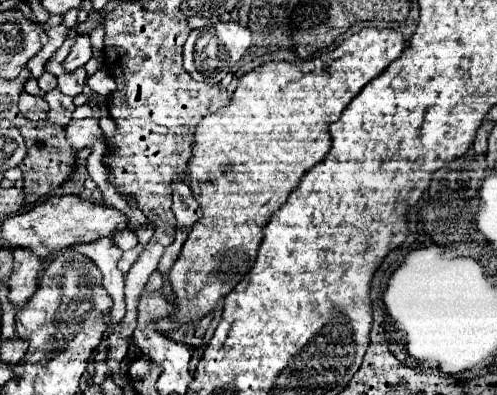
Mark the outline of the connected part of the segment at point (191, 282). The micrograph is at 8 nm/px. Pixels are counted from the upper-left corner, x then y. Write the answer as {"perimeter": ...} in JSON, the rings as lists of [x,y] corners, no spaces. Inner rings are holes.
{"perimeter":[[[368,27],[348,37],[334,51],[310,61],[286,63],[272,61],[248,71],[230,99],[228,107],[206,115],[196,131],[192,159],[188,163],[190,189],[200,203],[204,217],[192,227],[178,261],[170,271],[170,283],[176,293],[176,311],[168,319],[156,323],[160,333],[168,333],[168,323],[184,325],[210,313],[218,299],[226,297],[240,279],[254,267],[258,247],[264,239],[262,227],[286,203],[288,195],[298,187],[302,175],[320,163],[332,147],[330,123],[338,121],[346,105],[362,91],[362,87],[378,77],[404,51],[406,39],[394,29]]]}

